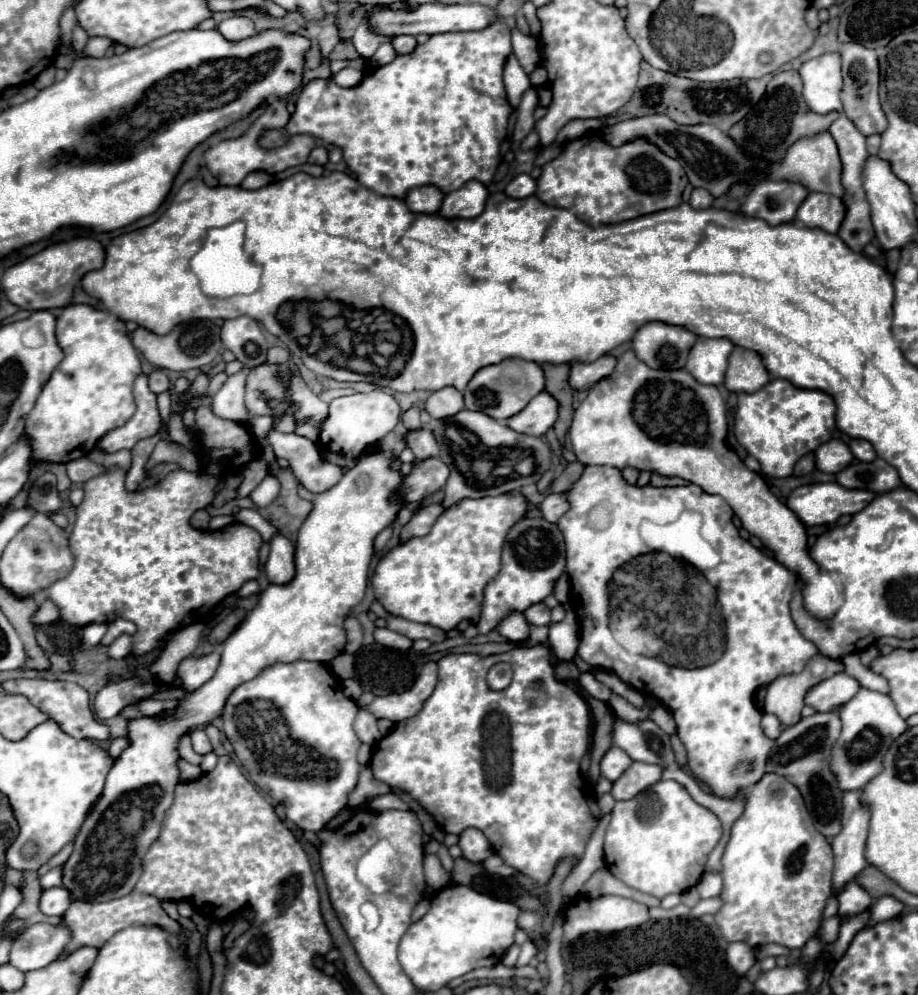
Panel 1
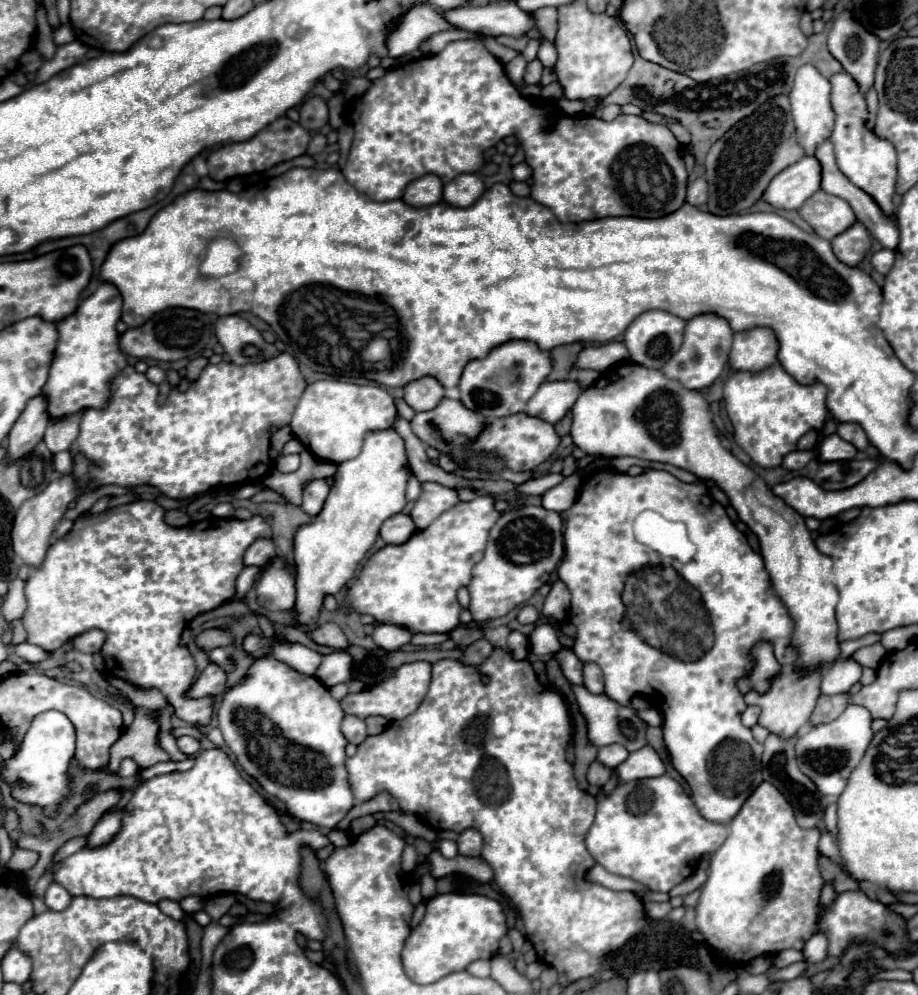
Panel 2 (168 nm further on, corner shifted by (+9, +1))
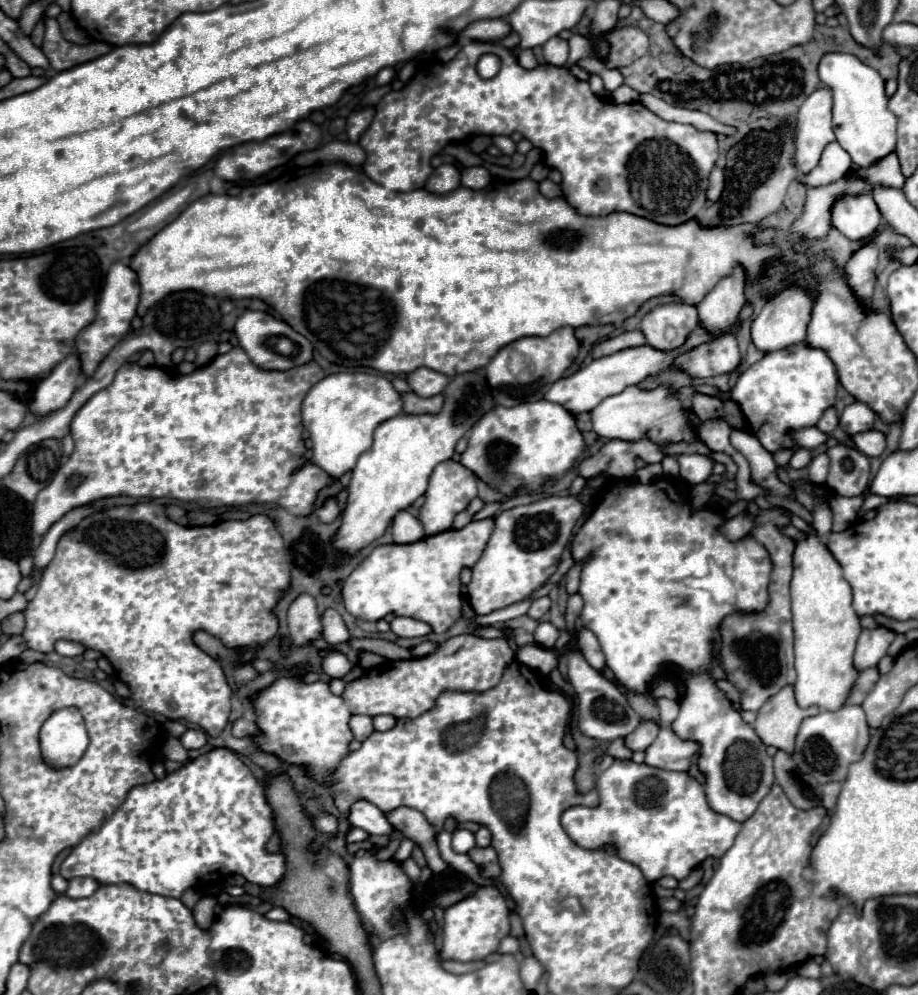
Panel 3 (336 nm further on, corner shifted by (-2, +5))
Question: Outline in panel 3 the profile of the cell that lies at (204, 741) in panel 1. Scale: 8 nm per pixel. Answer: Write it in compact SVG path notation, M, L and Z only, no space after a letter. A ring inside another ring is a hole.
M187 730L183 736L181 736L181 744L187 748L187 750L193 750L193 748L203 748L207 742L207 734L203 730Z

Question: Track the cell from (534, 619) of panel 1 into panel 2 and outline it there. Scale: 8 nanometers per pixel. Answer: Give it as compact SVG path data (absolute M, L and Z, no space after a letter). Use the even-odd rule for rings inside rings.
M524 606L524 608L520 610L520 614L518 614L518 622L520 622L520 624L532 624L532 622L536 622L538 618L540 618L540 614L536 612L534 606Z

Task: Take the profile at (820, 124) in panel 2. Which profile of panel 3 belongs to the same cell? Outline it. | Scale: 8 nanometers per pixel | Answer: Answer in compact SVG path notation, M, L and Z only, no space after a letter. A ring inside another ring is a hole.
M817 88L799 108L795 162L801 172L813 170L819 162L823 148L835 142L831 124L831 102L831 90Z

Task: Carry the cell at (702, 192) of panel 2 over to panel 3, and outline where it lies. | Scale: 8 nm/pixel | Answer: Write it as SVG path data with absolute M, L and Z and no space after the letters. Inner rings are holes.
M713 168L711 176L709 176L709 186L707 186L707 200L715 202L719 198L719 194L723 192L723 184L725 184L723 170L721 168Z

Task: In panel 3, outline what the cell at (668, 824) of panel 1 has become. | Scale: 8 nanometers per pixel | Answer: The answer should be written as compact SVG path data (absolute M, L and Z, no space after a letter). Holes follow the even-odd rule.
M615 760L603 774L599 774L597 790L601 798L597 808L573 806L563 812L561 824L565 832L571 836L571 840L587 850L613 846L617 856L625 862L635 864L649 882L655 882L663 876L685 880L697 866L701 866L705 858L721 858L733 846L733 840L741 830L739 822L709 808L701 784L687 772L667 772L651 768L647 764L635 764L631 760Z

